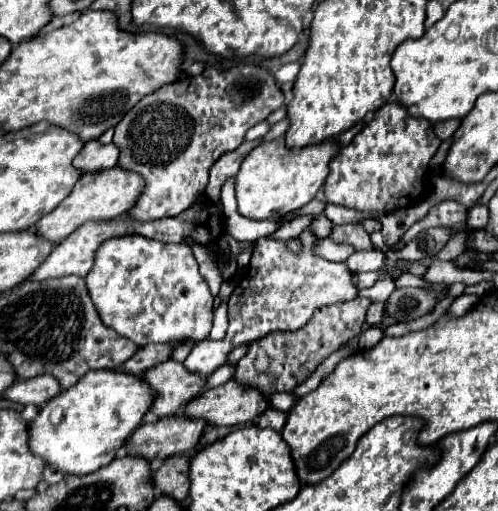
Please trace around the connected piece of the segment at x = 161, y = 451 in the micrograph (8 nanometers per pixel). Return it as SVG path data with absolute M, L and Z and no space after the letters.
M185 415L161 417L157 423L145 423L137 427L127 445L149 461L159 457L165 461L175 453L181 455L193 449L199 443L205 425L207 421L191 419Z

